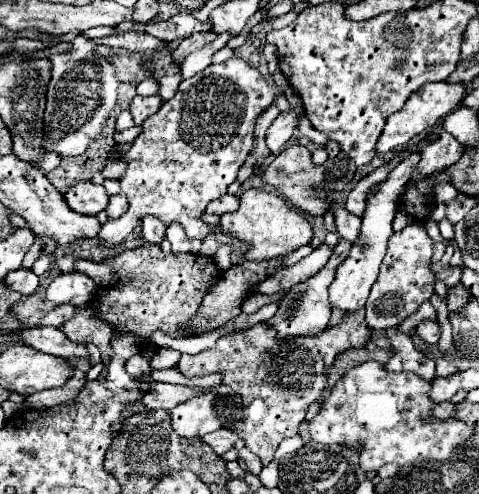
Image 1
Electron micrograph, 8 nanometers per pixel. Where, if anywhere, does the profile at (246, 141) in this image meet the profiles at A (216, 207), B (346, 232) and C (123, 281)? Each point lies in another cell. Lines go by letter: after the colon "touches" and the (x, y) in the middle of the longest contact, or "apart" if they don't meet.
A: touches (214, 199)
B: apart
C: touches (184, 230)

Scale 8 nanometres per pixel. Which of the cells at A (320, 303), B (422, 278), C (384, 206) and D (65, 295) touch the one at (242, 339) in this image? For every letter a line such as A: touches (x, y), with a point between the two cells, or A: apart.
A: touches (291, 337)
B: touches (365, 320)
C: touches (354, 311)
D: apart

